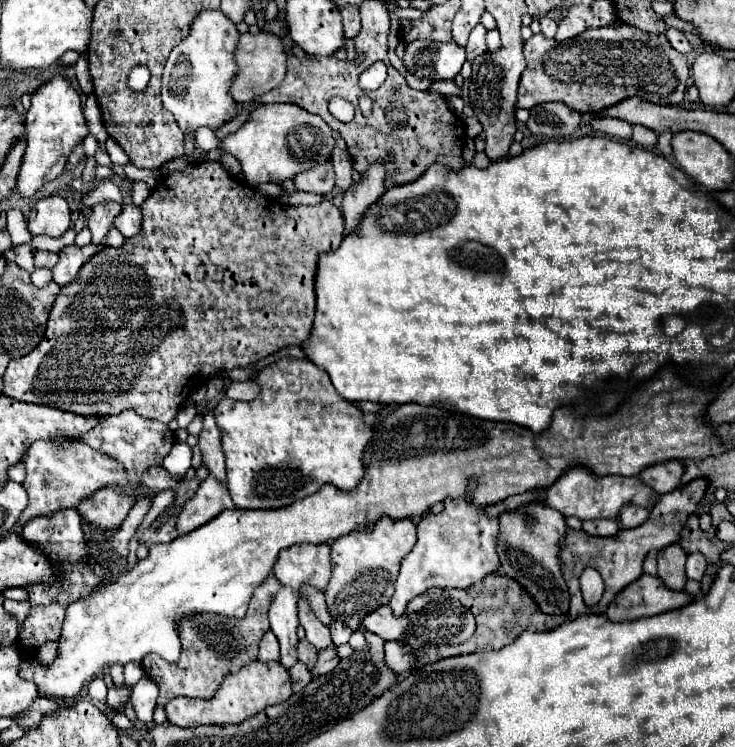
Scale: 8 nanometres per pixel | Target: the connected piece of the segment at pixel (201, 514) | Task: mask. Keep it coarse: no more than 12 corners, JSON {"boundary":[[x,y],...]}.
{"boundary":[[207,476],[177,516],[179,536],[235,508],[227,488]]}

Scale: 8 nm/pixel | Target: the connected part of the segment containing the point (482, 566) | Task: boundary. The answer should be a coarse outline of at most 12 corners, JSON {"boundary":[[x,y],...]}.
{"boundary":[[467,498],[417,522],[389,602],[499,572],[499,516]]}

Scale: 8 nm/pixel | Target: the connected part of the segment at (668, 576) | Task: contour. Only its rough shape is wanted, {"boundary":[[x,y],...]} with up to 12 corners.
{"boundary":[[681,544],[659,550],[659,576],[683,590],[687,556]]}

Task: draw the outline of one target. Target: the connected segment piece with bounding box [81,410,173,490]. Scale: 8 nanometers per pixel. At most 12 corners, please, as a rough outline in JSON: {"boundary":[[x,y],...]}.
{"boundary":[[125,410],[81,440],[121,462],[131,488],[161,466],[173,432]]}

